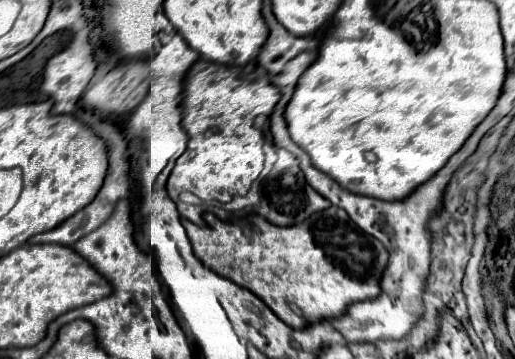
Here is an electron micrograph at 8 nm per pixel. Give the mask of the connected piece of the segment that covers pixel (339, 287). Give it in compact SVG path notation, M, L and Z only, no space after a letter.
M339 207L315 213L307 223L295 227L277 227L259 215L233 223L225 223L211 213L205 213L203 219L207 227L183 219L193 251L203 265L255 293L293 329L343 317L351 303L381 295L379 279L389 253L381 241L363 233Z

